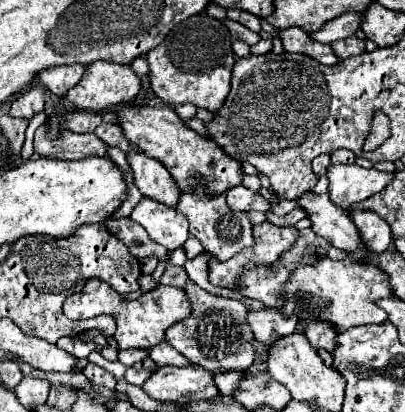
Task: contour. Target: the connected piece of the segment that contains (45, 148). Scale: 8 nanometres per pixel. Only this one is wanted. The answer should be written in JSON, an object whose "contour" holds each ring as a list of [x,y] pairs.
{"contour":[[[41,126],[35,132],[35,152],[45,158],[61,158],[61,160],[81,160],[87,156],[109,158],[107,144],[103,144],[95,134],[63,132],[59,140],[49,140],[45,136],[45,126]]]}

